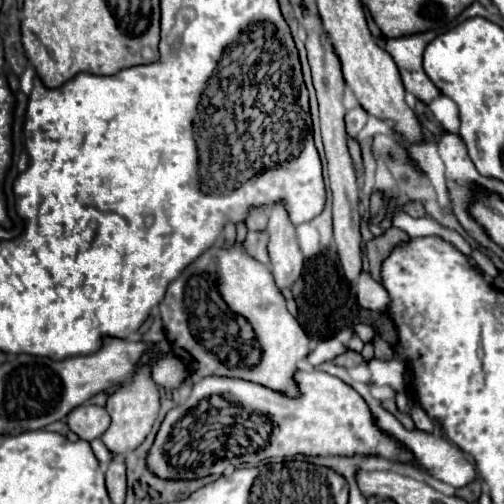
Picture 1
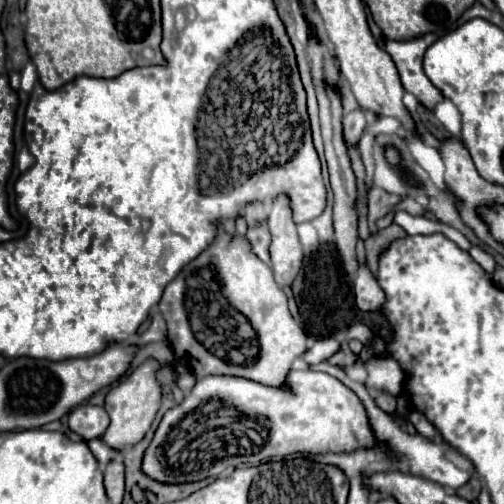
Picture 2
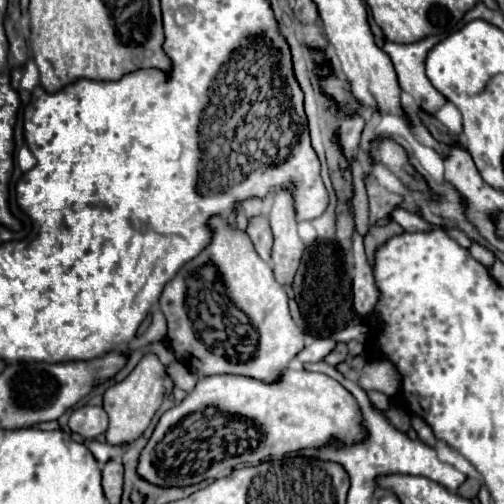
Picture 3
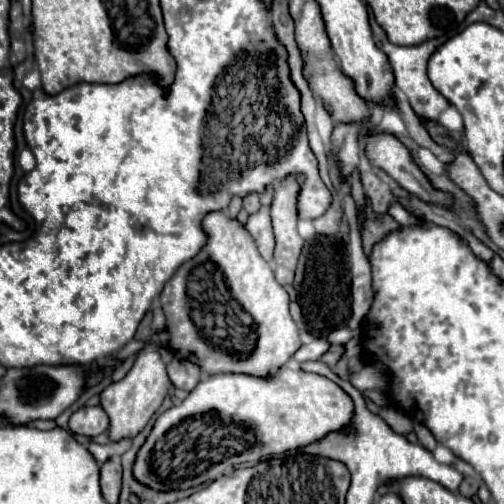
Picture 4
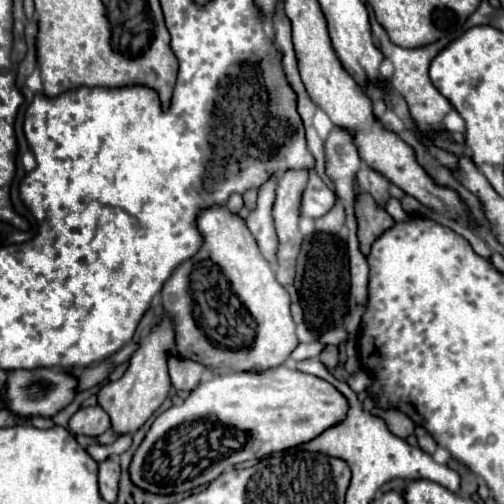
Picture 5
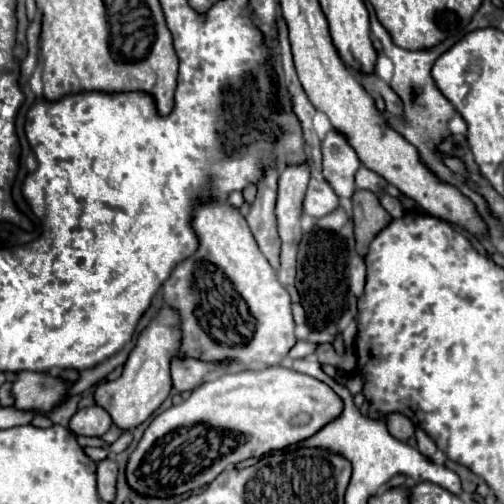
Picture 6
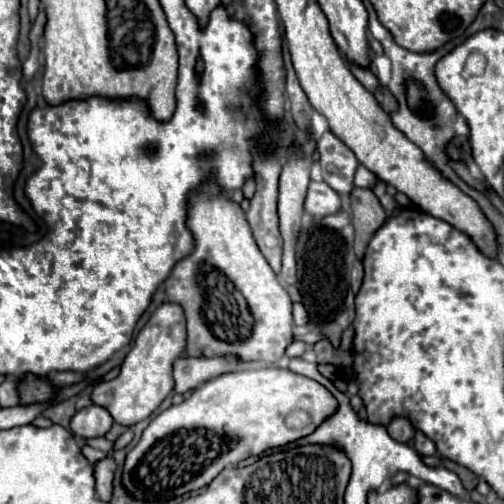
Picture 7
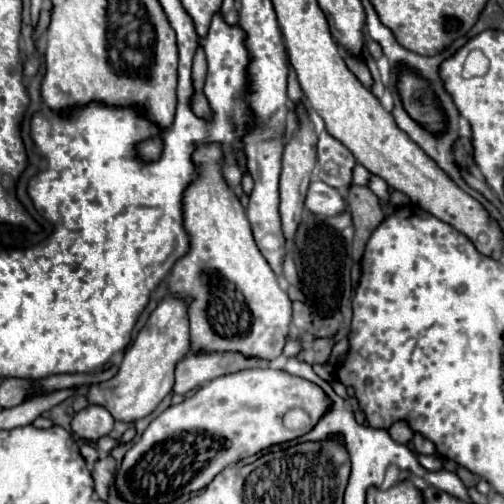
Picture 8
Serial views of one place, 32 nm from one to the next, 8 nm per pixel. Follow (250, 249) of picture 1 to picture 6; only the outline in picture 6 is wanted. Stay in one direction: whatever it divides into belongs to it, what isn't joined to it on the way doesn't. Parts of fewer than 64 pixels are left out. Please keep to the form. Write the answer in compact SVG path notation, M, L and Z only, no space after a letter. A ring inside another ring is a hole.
M270 168L264 172L264 178L258 184L256 200L246 216L246 222L258 242L260 252L278 270L278 252L280 252L280 236L276 232L276 218L274 218L274 204L276 204L276 184L278 184L278 170Z

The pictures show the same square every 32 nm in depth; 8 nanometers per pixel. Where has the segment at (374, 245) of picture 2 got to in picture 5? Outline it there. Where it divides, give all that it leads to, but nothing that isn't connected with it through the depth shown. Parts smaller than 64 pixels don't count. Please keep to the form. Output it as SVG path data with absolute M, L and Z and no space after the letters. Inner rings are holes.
M366 192L356 198L356 218L362 254L368 254L372 242L396 224L396 220L386 210L380 210L372 196Z

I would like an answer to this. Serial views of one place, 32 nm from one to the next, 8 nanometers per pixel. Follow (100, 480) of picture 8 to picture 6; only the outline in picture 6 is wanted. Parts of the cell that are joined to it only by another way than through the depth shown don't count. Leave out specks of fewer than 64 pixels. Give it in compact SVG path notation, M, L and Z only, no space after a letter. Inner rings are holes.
M114 456L98 462L98 496L106 502L114 502L116 498L116 480L118 480L118 464ZM110 458L110 460L108 460Z

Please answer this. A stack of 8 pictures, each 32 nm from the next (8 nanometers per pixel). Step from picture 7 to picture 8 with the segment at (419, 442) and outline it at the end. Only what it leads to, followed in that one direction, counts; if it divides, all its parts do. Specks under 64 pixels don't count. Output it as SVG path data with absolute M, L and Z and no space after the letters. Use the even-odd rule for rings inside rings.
M414 434L412 442L414 442L414 448L416 448L418 454L436 454L436 448L434 448L434 444L428 438L424 438L420 434Z

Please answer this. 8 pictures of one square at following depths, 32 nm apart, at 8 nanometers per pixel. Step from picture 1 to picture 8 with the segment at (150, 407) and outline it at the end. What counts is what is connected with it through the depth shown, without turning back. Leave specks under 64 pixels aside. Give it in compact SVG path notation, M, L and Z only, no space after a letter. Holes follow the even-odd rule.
M164 298L150 314L146 326L140 330L134 344L126 352L118 374L108 382L90 386L90 404L104 406L114 416L114 420L120 422L136 422L140 418L146 418L164 400L164 396L172 392L174 366L184 358L184 354L188 354L188 348L190 334L186 304L176 298Z

